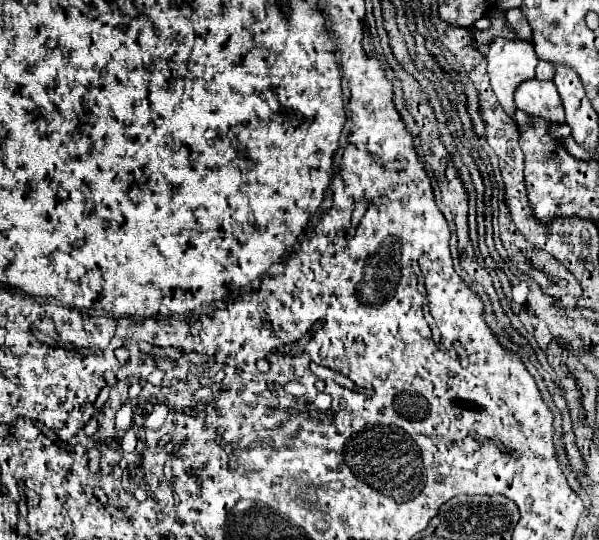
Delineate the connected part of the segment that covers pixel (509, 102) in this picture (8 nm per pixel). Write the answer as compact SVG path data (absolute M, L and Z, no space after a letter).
M498 38L488 44L486 60L494 94L498 96L506 114L514 118L514 90L518 88L518 84L534 78L534 70L538 64L532 42Z

